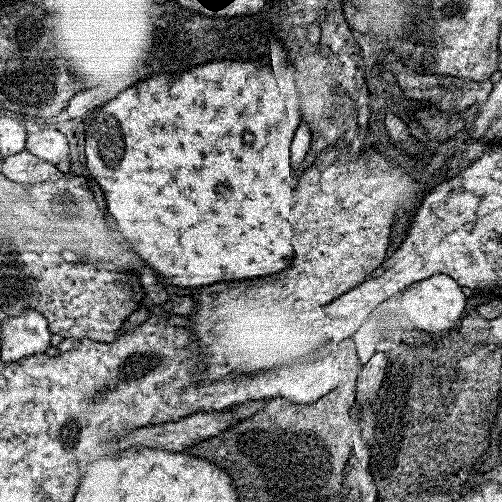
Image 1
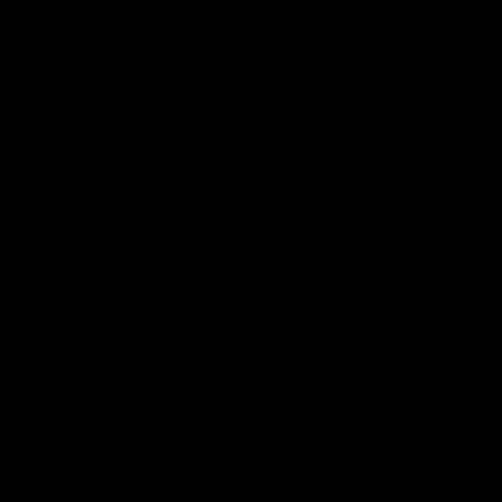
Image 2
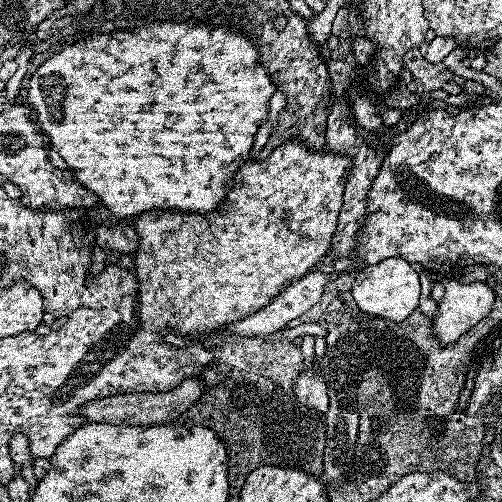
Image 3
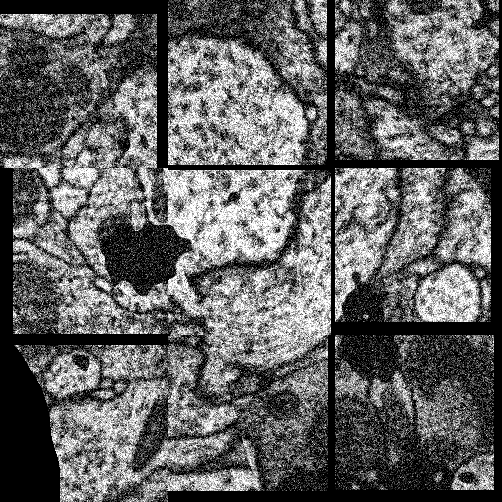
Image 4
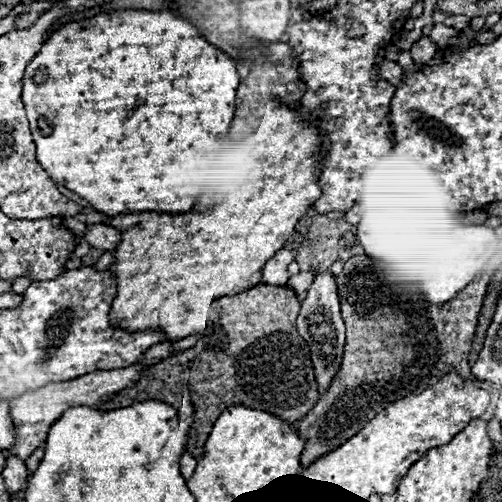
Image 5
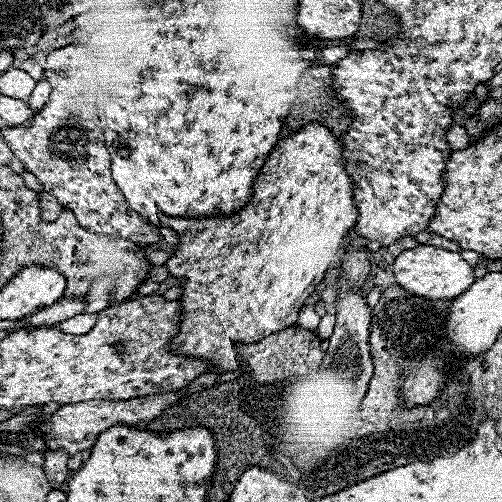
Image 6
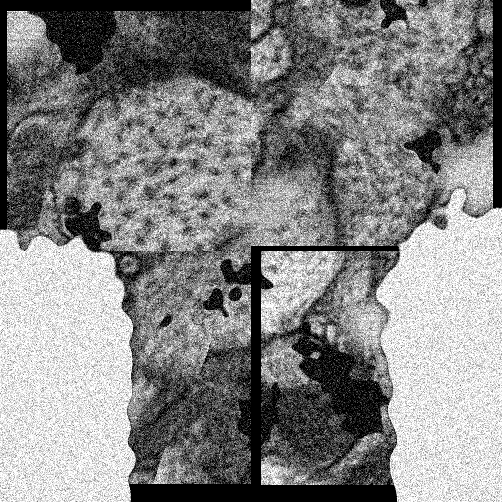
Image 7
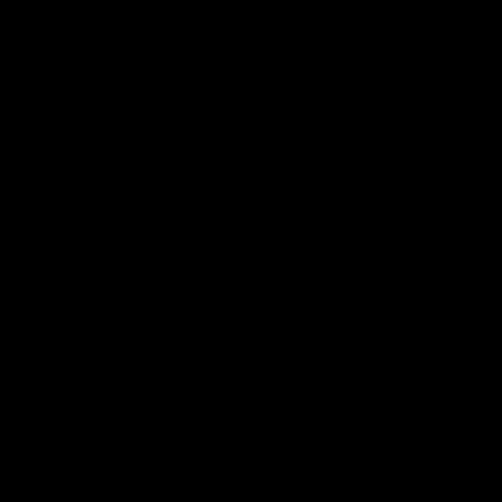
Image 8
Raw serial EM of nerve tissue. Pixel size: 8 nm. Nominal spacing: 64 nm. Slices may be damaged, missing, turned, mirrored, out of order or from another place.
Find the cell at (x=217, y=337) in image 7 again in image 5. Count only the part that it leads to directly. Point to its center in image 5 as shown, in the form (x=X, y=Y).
(x=194, y=274)

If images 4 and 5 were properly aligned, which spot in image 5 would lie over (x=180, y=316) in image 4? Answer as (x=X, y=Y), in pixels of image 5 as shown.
(x=95, y=216)

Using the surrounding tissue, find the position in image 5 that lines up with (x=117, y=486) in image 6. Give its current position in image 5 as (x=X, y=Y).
(x=74, y=477)

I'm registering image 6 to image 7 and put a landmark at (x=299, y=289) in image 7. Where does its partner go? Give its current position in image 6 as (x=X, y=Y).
(x=298, y=278)

